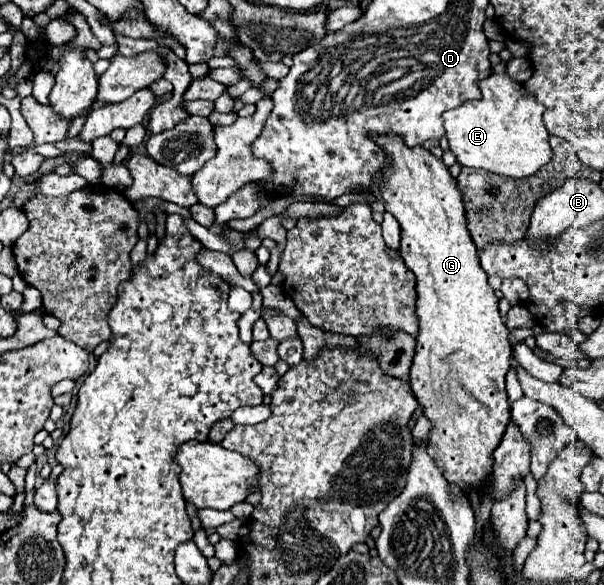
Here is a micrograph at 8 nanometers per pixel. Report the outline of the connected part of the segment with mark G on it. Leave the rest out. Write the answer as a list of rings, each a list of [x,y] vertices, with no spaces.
[[[382,135],[378,139],[378,145],[386,151],[388,159],[390,159],[390,167],[386,171],[386,177],[382,181],[382,189],[380,189],[380,201],[384,203],[386,211],[390,211],[400,227],[402,227],[402,243],[400,243],[400,255],[406,263],[406,267],[416,275],[416,317],[420,323],[418,329],[418,337],[416,337],[416,353],[412,359],[412,367],[410,367],[410,385],[412,391],[422,407],[422,413],[428,417],[428,421],[432,423],[432,433],[430,433],[430,441],[428,441],[428,455],[436,461],[438,469],[444,473],[444,477],[450,483],[456,483],[464,489],[464,493],[468,495],[472,489],[478,489],[482,485],[482,481],[492,473],[492,451],[498,447],[506,425],[510,423],[510,403],[508,403],[508,395],[506,395],[506,373],[512,367],[512,345],[510,345],[510,337],[508,337],[508,329],[502,321],[502,315],[498,313],[498,299],[494,295],[494,289],[488,285],[488,275],[482,269],[482,265],[478,263],[478,253],[476,253],[476,245],[466,229],[466,217],[464,217],[464,205],[462,205],[462,193],[456,187],[456,179],[452,179],[448,167],[436,159],[430,151],[426,151],[424,147],[406,147],[402,143],[400,137],[394,135]]]

